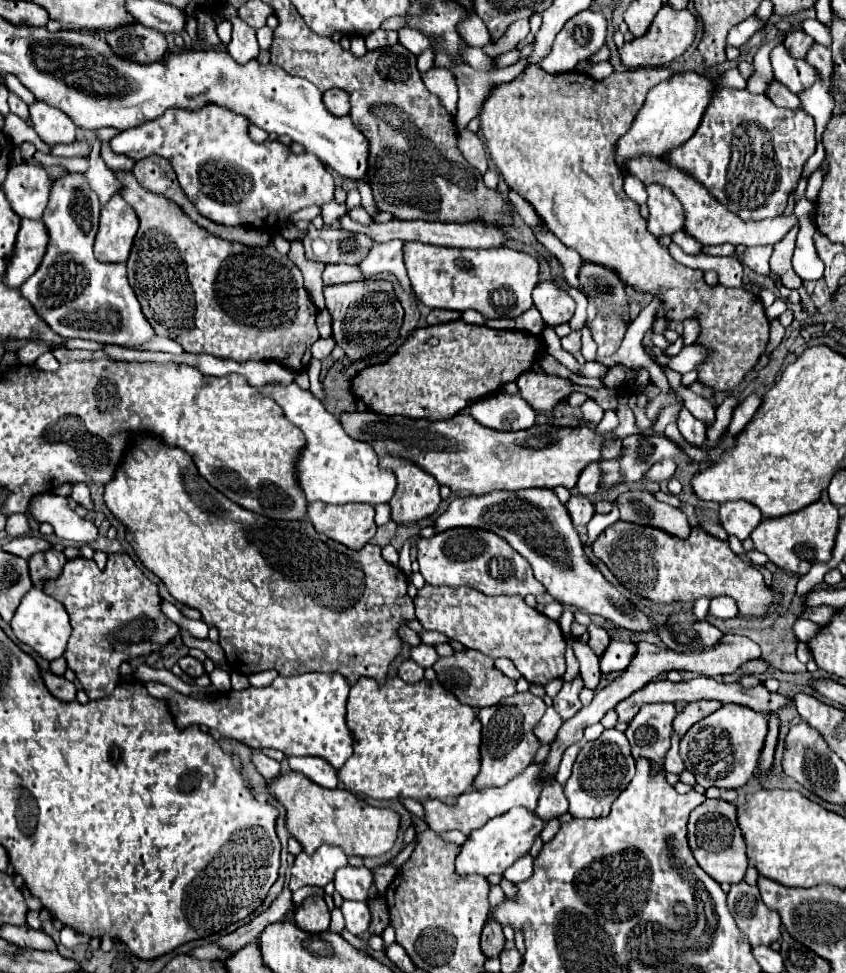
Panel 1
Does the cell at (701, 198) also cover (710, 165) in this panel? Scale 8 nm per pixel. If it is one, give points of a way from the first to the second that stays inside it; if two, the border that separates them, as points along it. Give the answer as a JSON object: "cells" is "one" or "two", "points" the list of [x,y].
{"cells":"two","points":[[667,155],[667,161],[670,164],[680,167],[694,176],[730,212],[737,214],[742,220],[751,221]]}

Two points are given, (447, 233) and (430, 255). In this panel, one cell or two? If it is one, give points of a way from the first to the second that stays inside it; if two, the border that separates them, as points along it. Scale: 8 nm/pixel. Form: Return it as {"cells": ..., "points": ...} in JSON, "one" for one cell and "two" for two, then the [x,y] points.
{"cells":"two","points":[[407,241],[418,241],[426,244],[465,249],[501,248],[504,246]]}

